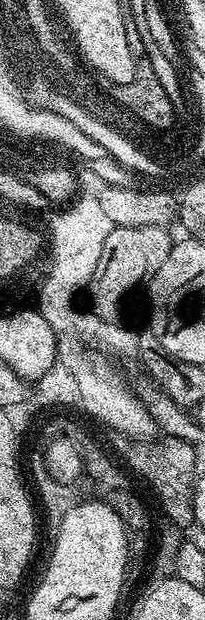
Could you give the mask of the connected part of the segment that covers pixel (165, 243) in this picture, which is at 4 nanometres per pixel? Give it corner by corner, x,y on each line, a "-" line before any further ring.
114,226
107,240
103,244
103,256
97,265
97,273
93,278
93,306
92,313
105,321
120,323
122,321
121,313
129,306
129,301
133,298
133,293
144,284
145,281
156,279
159,268
163,268
163,260
171,252
175,241
174,235
169,235
170,231
163,226
144,226
143,228
123,228

